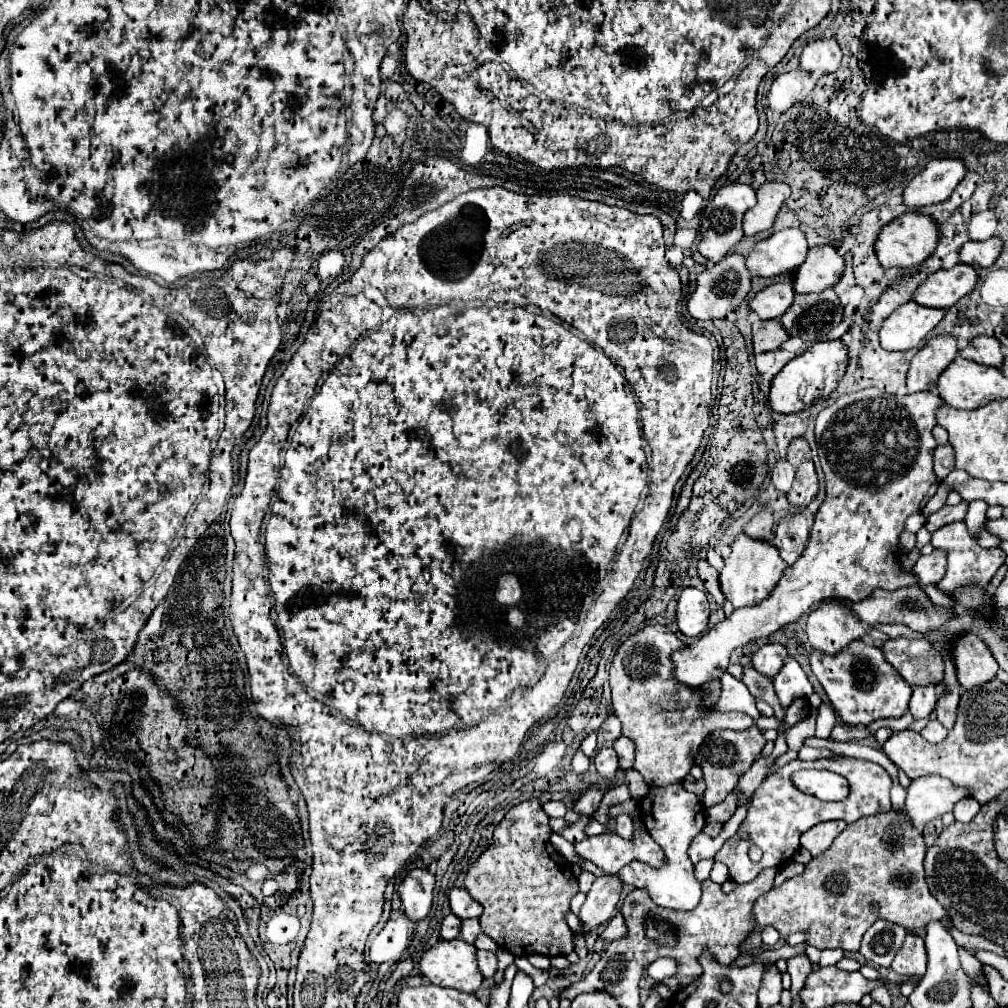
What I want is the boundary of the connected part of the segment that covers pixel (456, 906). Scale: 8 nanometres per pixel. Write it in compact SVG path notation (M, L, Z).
M454 887L448 895L450 899L450 907L452 913L460 919L472 919L472 917L480 917L480 913L484 911L484 907L472 899L472 895L466 889L458 889Z

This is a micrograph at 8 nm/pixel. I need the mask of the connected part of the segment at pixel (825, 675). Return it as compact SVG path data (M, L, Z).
M852 641L838 655L824 655L812 651L810 667L820 685L824 687L832 707L840 713L848 725L868 725L870 721L882 717L902 717L908 711L908 701L912 695L912 685L908 685L900 673L888 665L882 651L864 641Z

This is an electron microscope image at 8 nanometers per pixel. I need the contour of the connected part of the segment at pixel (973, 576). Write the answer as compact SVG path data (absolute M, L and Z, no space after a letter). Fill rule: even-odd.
M962 521L958 523L948 523L940 529L936 529L932 533L932 547L934 549L944 549L948 555L948 567L946 567L946 575L942 577L942 581L936 585L938 591L942 593L954 593L958 589L964 587L978 587L978 589L988 589L990 579L994 577L994 573L998 571L998 567L1004 563L1006 553L1002 549L984 549L978 543L974 543L974 539L968 535L966 525Z

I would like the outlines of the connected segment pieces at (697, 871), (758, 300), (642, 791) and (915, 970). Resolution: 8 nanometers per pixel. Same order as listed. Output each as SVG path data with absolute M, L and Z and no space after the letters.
M713 859L702 860L694 865L694 874L695 877L700 881L703 882L705 879L709 878L709 868L712 868L714 865Z
M774 283L750 301L750 309L758 313L760 319L776 319L792 305L794 295L792 283Z
M634 769L626 771L626 785L628 785L628 789L630 789L630 793L636 801L642 801L648 795L648 789L650 789L648 783Z
M908 933L902 949L896 953L892 961L892 969L900 975L924 975L926 971L926 949L924 939L920 935Z

